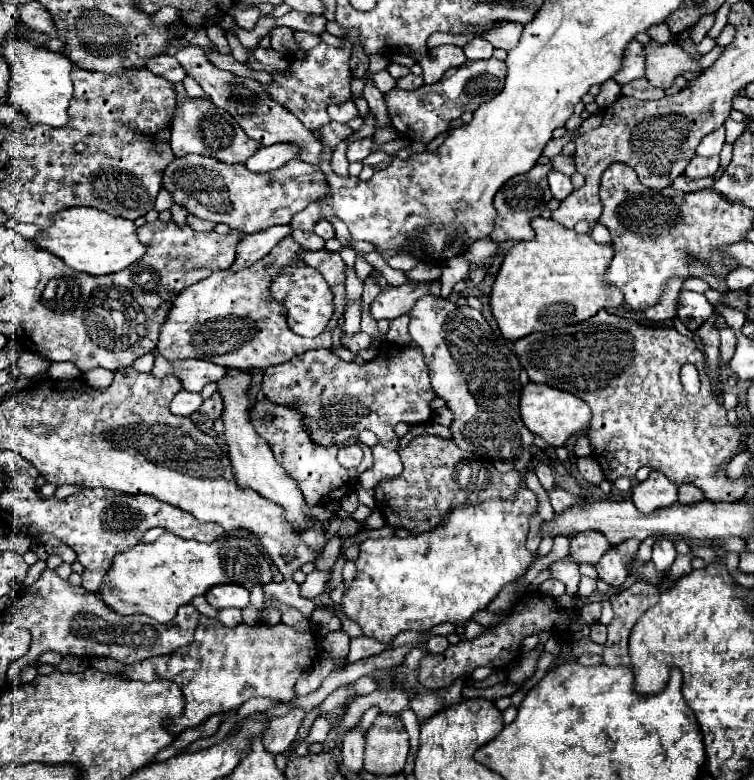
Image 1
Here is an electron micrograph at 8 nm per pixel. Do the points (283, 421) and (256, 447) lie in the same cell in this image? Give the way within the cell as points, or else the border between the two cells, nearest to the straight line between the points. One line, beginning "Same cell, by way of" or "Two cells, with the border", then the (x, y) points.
Two cells, with the border (251, 406), (249, 415), (254, 430), (270, 445), (276, 457), (276, 462), (283, 466), (284, 470), (288, 471), (288, 474), (292, 475), (297, 484)

